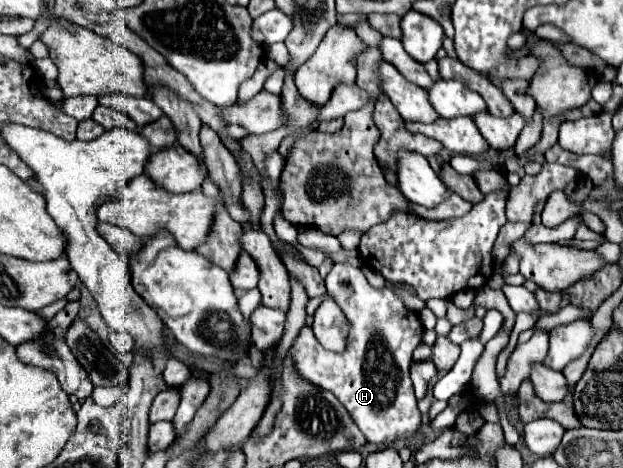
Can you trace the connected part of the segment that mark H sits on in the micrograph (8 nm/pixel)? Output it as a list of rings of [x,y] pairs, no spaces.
[[[334,264],[326,276],[326,286],[328,294],[342,306],[350,322],[346,350],[324,350],[318,346],[312,328],[304,326],[290,348],[294,372],[304,382],[330,390],[368,442],[392,444],[394,440],[412,440],[420,426],[420,410],[410,380],[412,352],[422,342],[424,334],[418,312],[406,308],[404,300],[394,290],[374,288],[364,272],[350,264]]]

